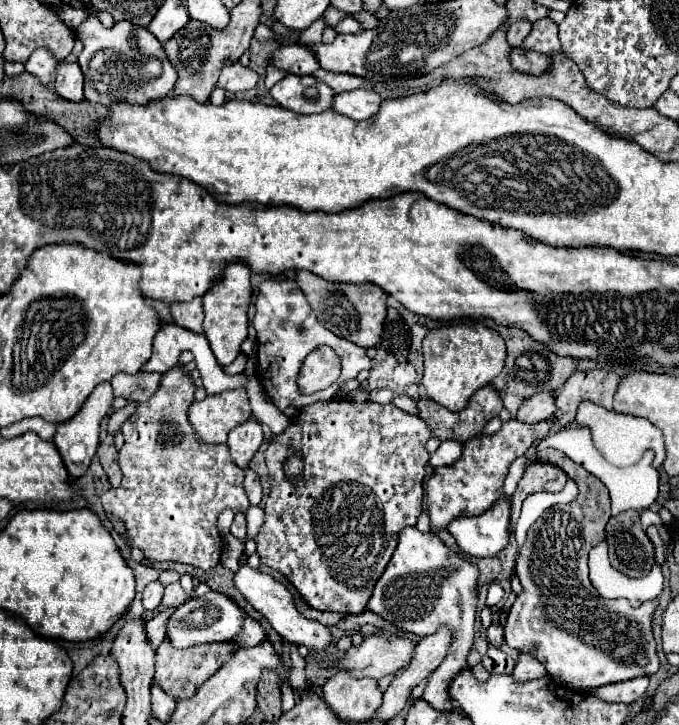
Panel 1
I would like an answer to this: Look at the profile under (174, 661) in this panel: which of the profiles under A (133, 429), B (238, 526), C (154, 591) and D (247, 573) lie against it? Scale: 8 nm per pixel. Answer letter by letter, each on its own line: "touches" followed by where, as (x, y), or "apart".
A: apart
B: apart
C: apart
D: apart

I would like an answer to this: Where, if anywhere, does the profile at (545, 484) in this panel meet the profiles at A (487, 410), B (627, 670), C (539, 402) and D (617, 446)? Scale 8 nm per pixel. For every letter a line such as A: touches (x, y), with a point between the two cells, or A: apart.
A: apart
B: touches (548, 461)
C: apart
D: apart

